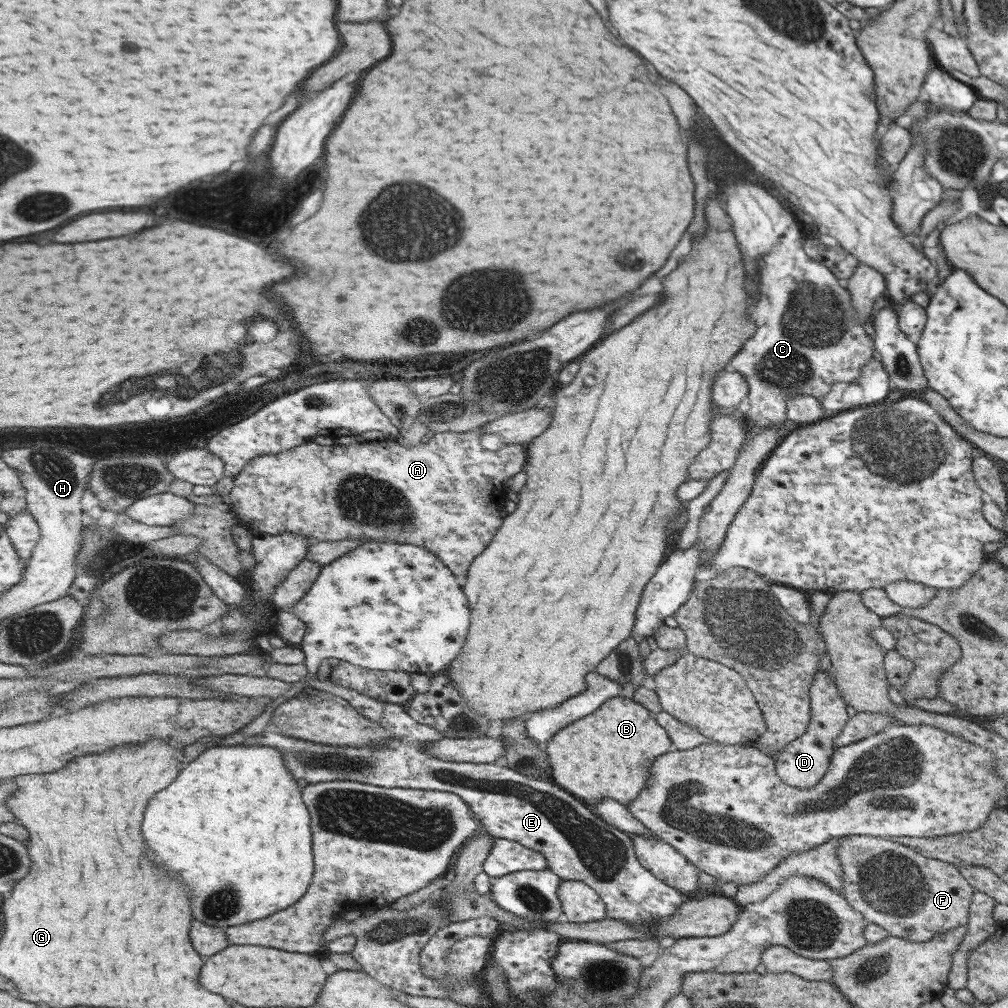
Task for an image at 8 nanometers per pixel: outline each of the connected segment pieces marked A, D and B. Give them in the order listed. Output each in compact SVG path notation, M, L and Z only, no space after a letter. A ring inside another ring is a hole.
M474 429L469 432L437 432L427 443L418 443L411 448L405 448L398 440L394 441L385 437L382 441L362 442L351 445L319 445L309 440L307 443L286 450L281 454L266 454L254 458L240 472L234 481L231 492L225 498L237 513L239 519L249 528L255 530L255 536L285 534L286 532L300 534L309 540L309 545L313 546L319 542L337 542L338 540L347 540L354 538L355 540L391 542L397 544L412 544L413 546L423 546L425 550L431 551L440 559L442 563L454 575L463 576L471 564L471 560L483 552L483 548L491 542L495 530L499 530L501 526L501 516L499 512L503 510L503 502L505 502L505 480L515 476L527 464L527 453L524 453L519 444L504 444L500 449L491 451L481 447L479 443L480 429ZM473 518L473 536L459 536L459 534L471 534L469 528L469 520Z
M832 673L817 674L813 685L809 685L809 698L812 702L812 718L806 727L805 733L798 736L795 741L785 746L782 752L776 756L776 774L781 782L789 783L789 786L797 788L812 788L821 781L829 765L829 757L834 750L834 738L841 734L848 722L846 714L845 700L841 699L840 692L837 691Z
M621 696L609 698L588 716L558 730L542 746L548 758L549 779L591 804L607 797L627 806L647 786L656 758L671 748L665 732L640 703Z

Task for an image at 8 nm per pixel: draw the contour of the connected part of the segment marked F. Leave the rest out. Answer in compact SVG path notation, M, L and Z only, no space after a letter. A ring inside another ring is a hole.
M849 835L839 837L837 842L838 860L844 872L841 896L853 906L853 910L864 915L869 923L880 926L891 936L913 942L928 941L936 934L968 924L971 895L975 890L957 865L929 858L929 855L921 854L901 843L881 837Z

